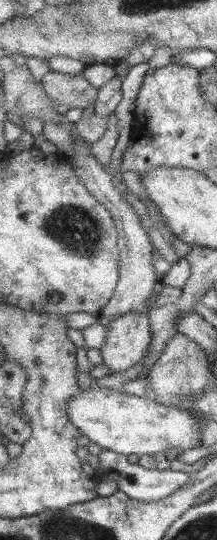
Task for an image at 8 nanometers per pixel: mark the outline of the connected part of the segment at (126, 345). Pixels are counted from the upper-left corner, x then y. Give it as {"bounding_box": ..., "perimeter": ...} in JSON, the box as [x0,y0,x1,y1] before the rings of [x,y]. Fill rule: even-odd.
{"bounding_box":[100,314,153,373],"perimeter":[[[148,314],[118,316],[106,327],[108,338],[100,351],[104,357],[104,365],[114,373],[136,366],[153,344],[153,330]]]}

